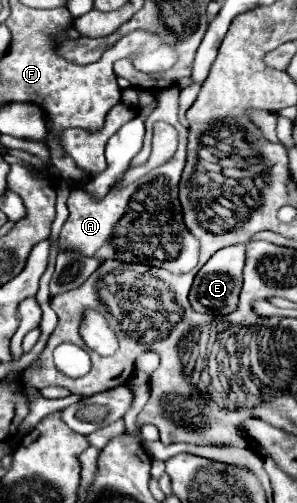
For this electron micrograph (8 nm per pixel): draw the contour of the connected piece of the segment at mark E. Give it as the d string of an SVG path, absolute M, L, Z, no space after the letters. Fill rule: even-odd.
M244 244L228 246L218 250L196 274L192 290L190 290L190 304L196 312L212 314L212 316L228 316L238 308L238 294L242 290L242 266L244 266Z

